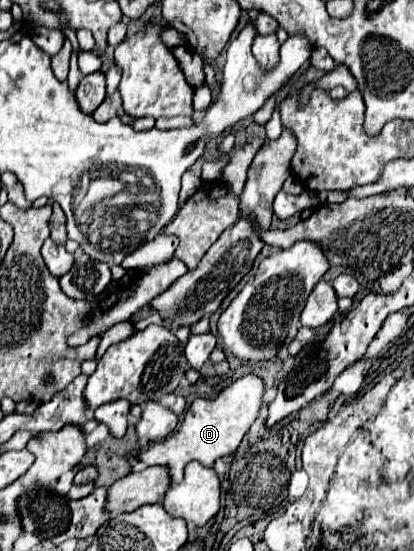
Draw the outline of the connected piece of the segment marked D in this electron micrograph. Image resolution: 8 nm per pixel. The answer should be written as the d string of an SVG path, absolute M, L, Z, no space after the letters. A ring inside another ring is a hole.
M248 374L236 380L226 390L222 390L220 396L214 400L196 398L186 410L178 432L172 432L168 438L152 444L148 450L134 454L134 458L144 462L146 466L166 466L170 484L178 484L180 478L184 476L184 466L190 460L196 460L204 466L212 466L218 458L236 452L244 434L258 416L258 410L262 406L262 394L264 394L264 382L258 376Z

